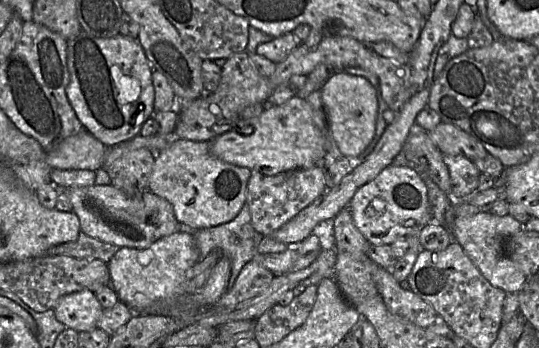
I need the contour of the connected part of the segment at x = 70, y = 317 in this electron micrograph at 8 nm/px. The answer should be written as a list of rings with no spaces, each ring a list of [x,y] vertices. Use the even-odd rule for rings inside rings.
[[[82,290],[60,298],[53,310],[56,319],[67,328],[85,332],[97,328],[104,308],[94,292]]]

